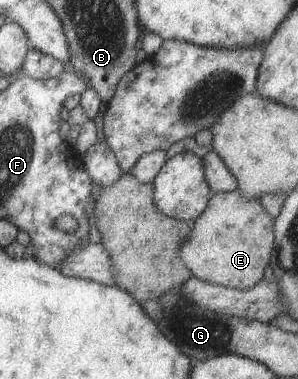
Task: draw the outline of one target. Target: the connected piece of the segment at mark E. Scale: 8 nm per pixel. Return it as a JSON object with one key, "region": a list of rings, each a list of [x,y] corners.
{"region":[[[237,188],[230,192],[214,192],[191,227],[191,235],[179,247],[179,257],[197,279],[239,291],[251,289],[262,280],[264,269],[273,258],[273,219],[265,213],[259,199],[245,199]]]}

